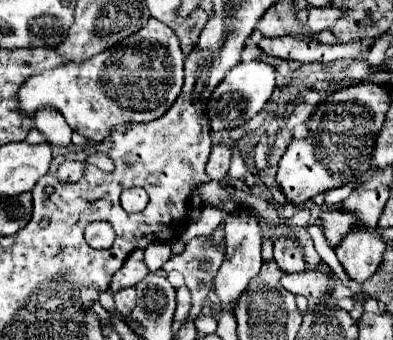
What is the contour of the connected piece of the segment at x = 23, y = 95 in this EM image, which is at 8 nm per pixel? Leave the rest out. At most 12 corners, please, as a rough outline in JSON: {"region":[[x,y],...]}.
{"region":[[156,19],[80,63],[30,77],[22,113],[52,105],[98,143],[162,117],[184,53]]}

